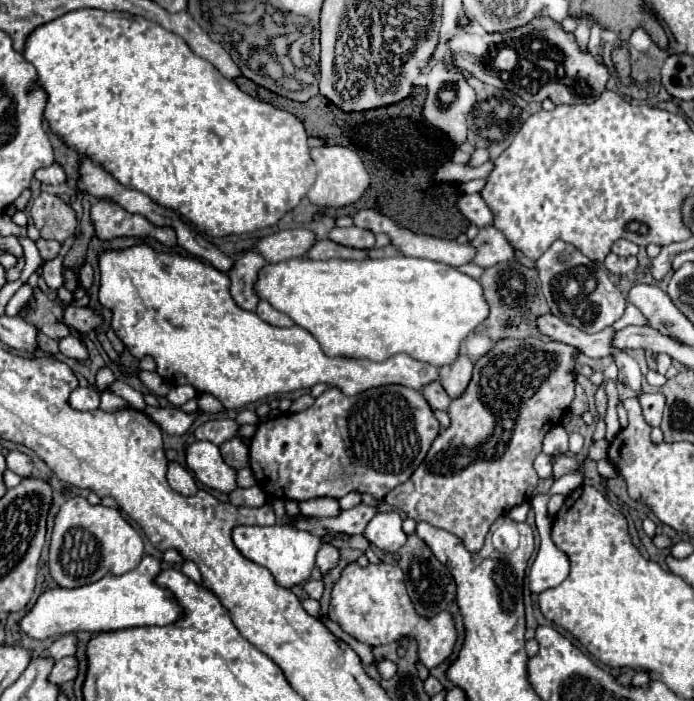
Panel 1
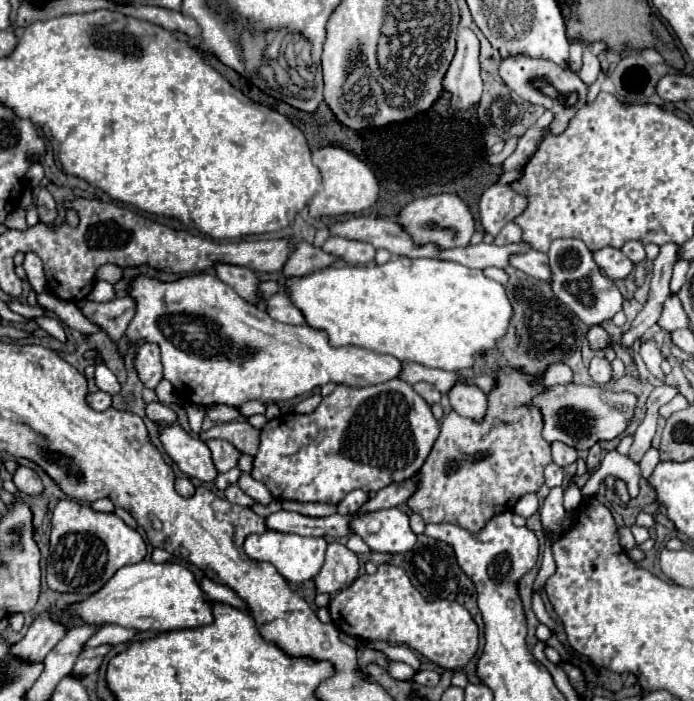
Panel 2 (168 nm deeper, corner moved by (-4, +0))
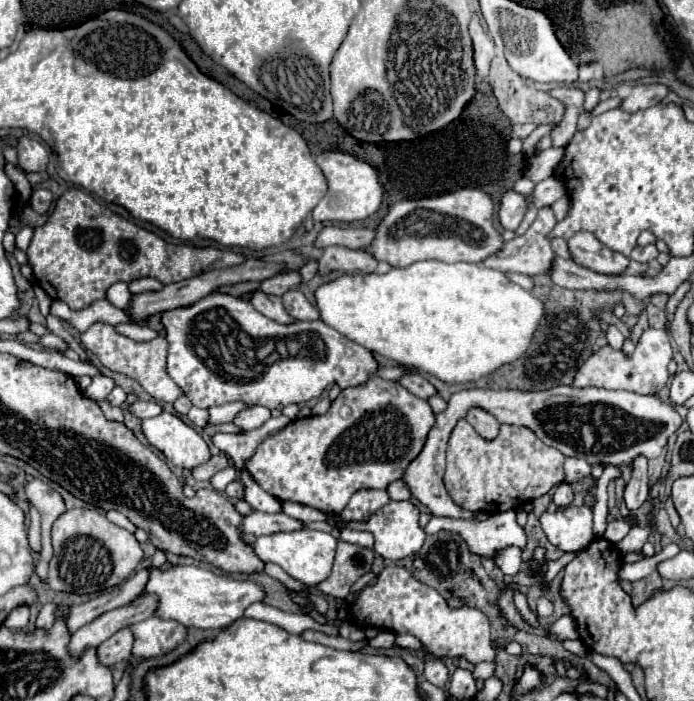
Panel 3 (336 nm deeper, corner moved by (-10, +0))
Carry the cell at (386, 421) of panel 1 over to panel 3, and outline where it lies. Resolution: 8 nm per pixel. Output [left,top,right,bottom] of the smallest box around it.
[246,376,434,516]

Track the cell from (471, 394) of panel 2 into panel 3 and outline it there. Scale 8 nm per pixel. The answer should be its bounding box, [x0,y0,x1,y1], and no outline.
[466,408,500,440]

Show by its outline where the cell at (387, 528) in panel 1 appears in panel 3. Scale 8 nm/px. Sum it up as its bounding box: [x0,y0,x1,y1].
[348,500,426,560]

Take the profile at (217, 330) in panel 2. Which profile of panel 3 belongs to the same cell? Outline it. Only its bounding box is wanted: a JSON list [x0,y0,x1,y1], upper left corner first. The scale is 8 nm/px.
[162,292,378,410]

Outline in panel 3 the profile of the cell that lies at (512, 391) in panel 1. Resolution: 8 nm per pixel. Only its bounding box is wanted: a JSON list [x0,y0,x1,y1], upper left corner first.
[444,420,564,514]

